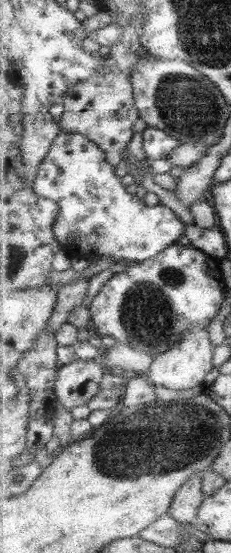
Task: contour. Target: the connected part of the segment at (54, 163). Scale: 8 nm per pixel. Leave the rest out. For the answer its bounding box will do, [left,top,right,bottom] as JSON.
[32,130,186,263]

